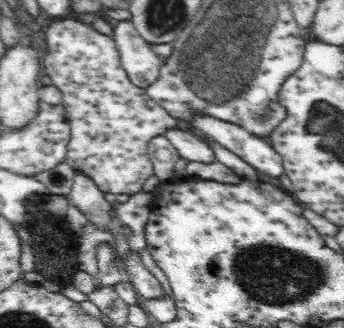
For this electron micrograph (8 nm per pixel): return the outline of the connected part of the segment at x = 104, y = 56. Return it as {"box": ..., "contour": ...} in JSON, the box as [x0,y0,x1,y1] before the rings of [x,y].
{"box":[43,18,176,197],"contour":[[[77,18],[53,19],[49,35],[49,53],[43,57],[43,67],[65,99],[61,107],[68,115],[70,127],[67,165],[93,180],[103,194],[131,197],[142,192],[147,180],[155,175],[153,162],[147,159],[149,141],[175,128],[176,118],[151,98],[145,88],[131,82],[121,67],[114,36]]]}

